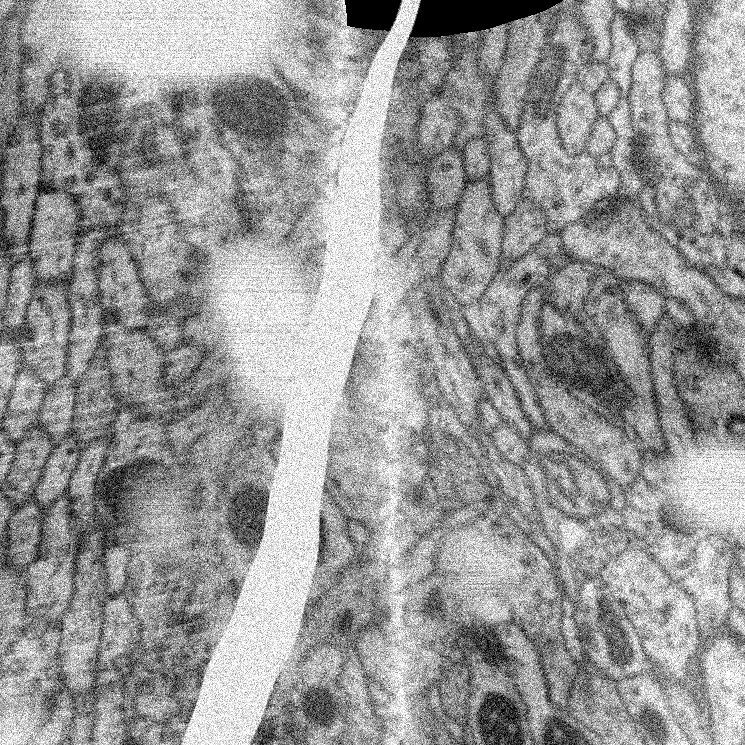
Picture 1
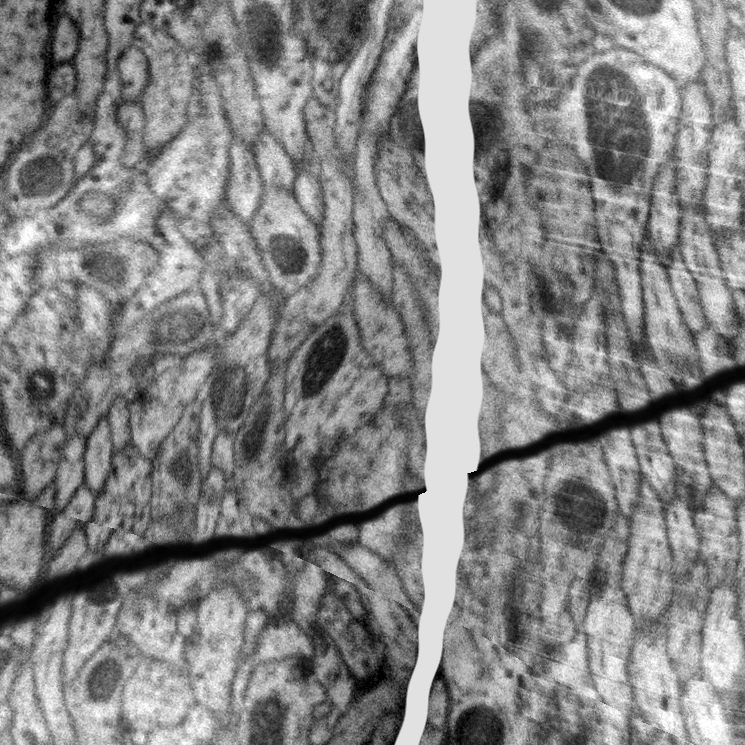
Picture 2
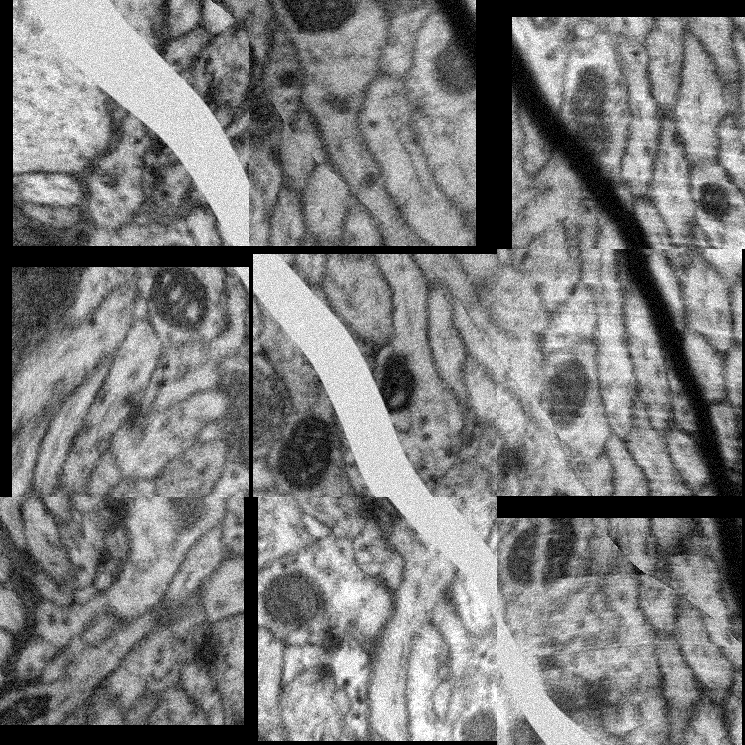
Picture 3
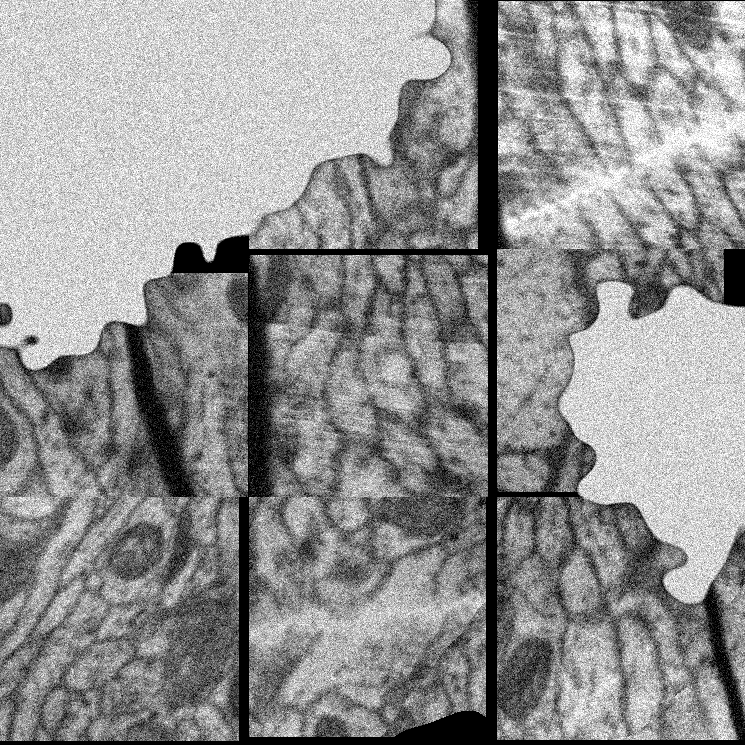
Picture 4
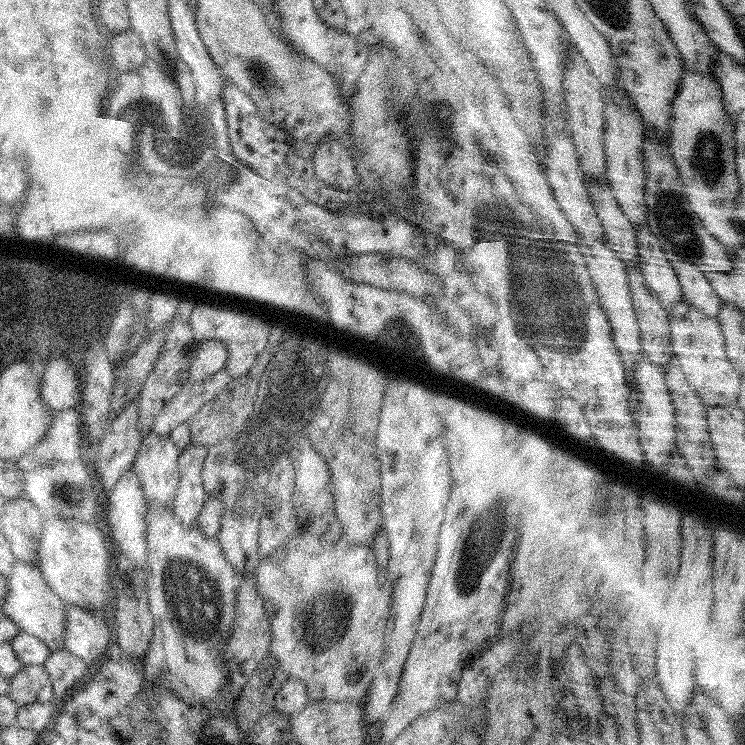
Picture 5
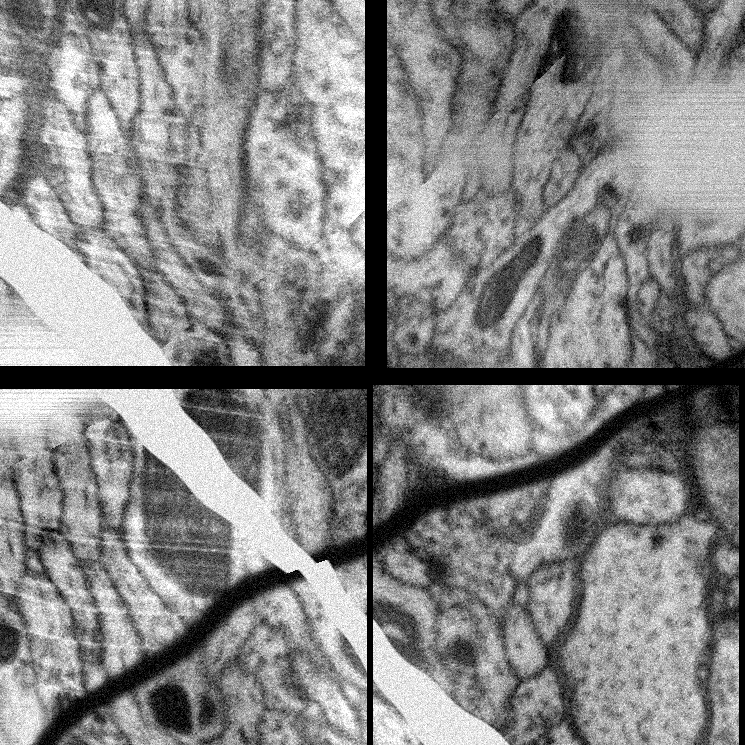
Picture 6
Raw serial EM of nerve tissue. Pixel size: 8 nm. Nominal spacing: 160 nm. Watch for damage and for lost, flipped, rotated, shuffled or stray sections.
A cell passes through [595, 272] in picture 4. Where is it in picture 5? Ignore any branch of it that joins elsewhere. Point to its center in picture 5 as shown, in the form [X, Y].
[112, 4]

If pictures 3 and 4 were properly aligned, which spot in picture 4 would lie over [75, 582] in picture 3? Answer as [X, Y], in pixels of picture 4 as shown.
[278, 559]

